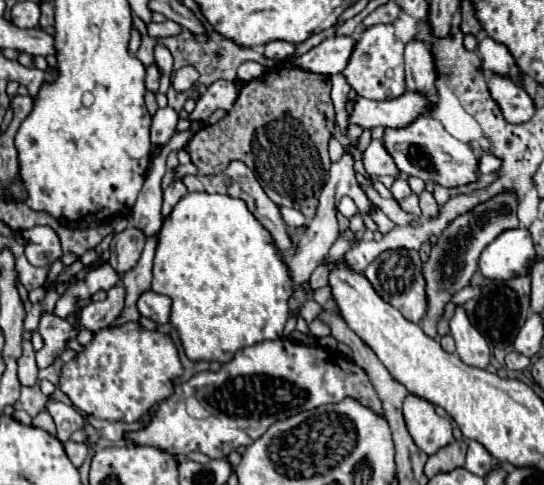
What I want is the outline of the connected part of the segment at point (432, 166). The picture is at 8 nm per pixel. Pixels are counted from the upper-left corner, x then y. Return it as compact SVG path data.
M421 114L419 118L415 118L415 122L411 122L411 126L403 126L395 130L385 128L383 146L391 154L395 166L401 172L409 176L417 176L423 182L435 182L441 186L457 186L457 184L469 184L477 178L475 174L477 156L471 150L471 146L447 134L443 124L431 114Z

